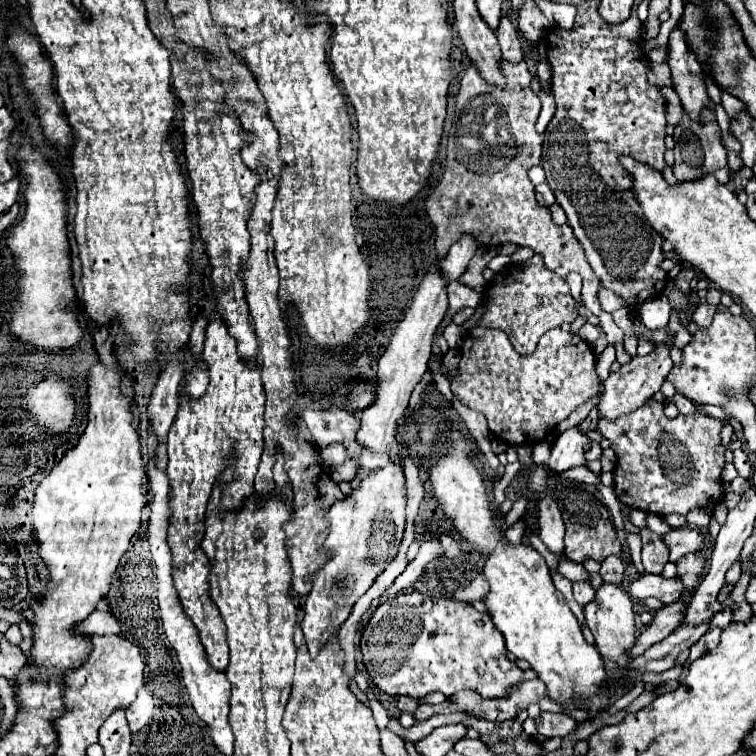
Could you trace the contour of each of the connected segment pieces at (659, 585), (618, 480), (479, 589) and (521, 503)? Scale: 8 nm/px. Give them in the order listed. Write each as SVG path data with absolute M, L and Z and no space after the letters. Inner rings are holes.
M647 573L645 577L629 583L629 593L637 599L657 597L665 605L669 605L669 603L675 603L683 595L683 585L677 579L665 579L661 575Z
M649 399L637 411L615 421L599 419L597 431L615 451L615 495L619 503L655 515L687 515L693 507L709 507L723 495L721 469L727 447L721 445L721 421L701 411L667 419L663 403Z
M479 569L477 577L473 581L469 581L469 585L465 589L457 589L453 593L453 597L463 601L463 603L473 603L473 601L483 601L487 593L489 593L489 585L487 585L487 581Z
M517 497L517 501L513 503L513 509L505 515L505 527L515 525L525 515L525 509L527 509L527 499L525 497Z

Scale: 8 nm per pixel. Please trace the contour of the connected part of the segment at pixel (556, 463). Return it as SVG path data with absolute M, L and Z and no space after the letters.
M577 427L561 433L551 449L549 471L561 473L575 465L583 465L585 463L585 445L589 445L589 439Z

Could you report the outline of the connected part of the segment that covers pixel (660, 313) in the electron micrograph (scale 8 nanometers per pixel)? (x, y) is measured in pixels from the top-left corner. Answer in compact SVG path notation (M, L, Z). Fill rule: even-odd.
M665 295L647 299L647 301L641 303L641 307L637 311L637 317L651 331L665 329L667 323L669 323L669 317L671 317L671 305L669 305Z

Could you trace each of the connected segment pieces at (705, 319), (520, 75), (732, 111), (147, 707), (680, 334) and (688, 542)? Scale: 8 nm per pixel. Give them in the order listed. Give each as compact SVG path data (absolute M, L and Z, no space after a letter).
M701 299L699 307L697 307L695 313L693 313L693 321L695 321L699 327L709 327L715 313L717 313L717 307L715 307L715 305L707 305L705 299Z
M507 63L503 69L509 81L509 89L493 89L481 81L473 65L467 69L457 95L457 111L449 131L447 165L441 183L425 201L425 211L435 225L437 253L439 257L463 235L473 233L481 245L515 243L541 253L547 269L565 277L567 273L579 273L583 277L583 303L597 315L607 341L616 349L617 361L627 364L632 357L623 346L623 332L615 324L610 313L601 311L597 291L599 279L591 265L585 261L585 253L579 241L573 237L569 225L555 225L549 209L539 207L535 201L535 185L529 181L527 171L541 163L543 137L535 131L535 121L541 111L541 99L531 89L533 75L525 63Z
M723 91L723 95L721 95L721 105L723 105L723 109L725 109L725 113L733 119L735 115L739 115L741 111L743 111L743 101L739 101L737 97L733 97L733 95L729 95L727 91Z
M147 687L137 691L137 699L129 705L125 715L127 715L127 723L131 727L131 733L141 731L149 723L149 719L153 715L153 697Z
M673 317L673 319L671 319L671 329L673 329L673 333L675 333L675 347L677 347L677 349L683 349L683 347L691 341L689 331L687 331L687 329L683 329L683 327L679 325L677 317Z
M673 529L665 535L665 541L669 541L671 549L671 561L677 561L685 553L701 551L705 547L705 535L699 529Z

